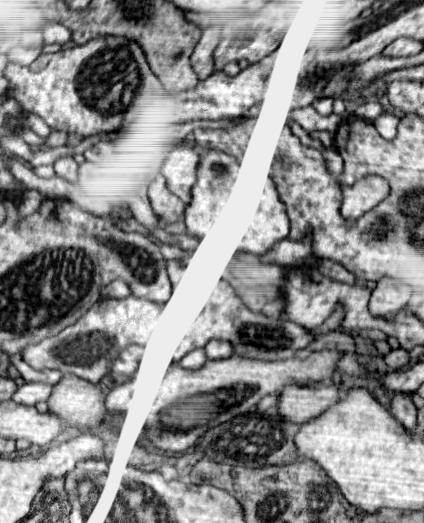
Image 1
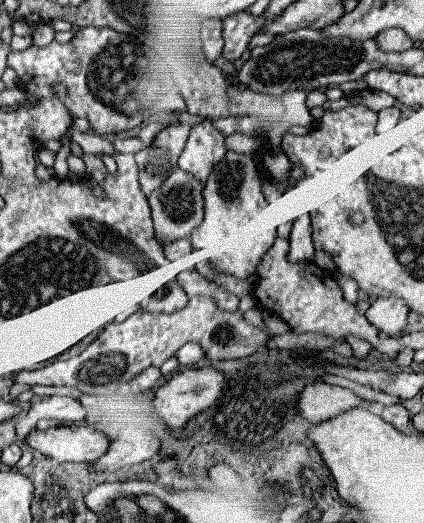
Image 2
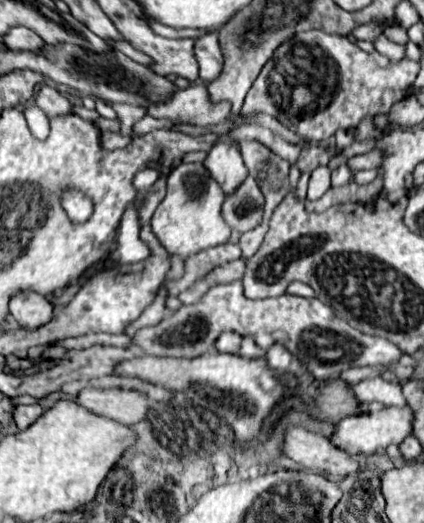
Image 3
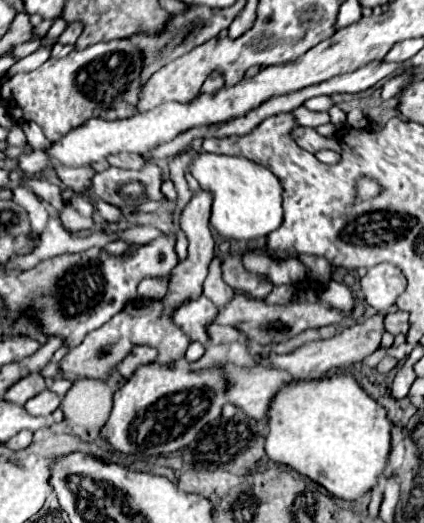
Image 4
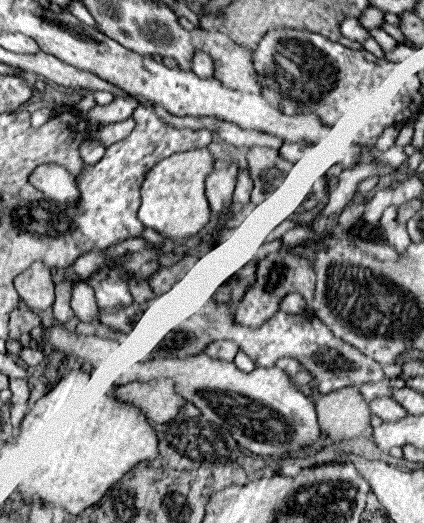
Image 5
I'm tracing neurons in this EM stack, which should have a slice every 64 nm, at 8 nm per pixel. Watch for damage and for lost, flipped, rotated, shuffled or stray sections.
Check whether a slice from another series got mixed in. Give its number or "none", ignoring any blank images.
none

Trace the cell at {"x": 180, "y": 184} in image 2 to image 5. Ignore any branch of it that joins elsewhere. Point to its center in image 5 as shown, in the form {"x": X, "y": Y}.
{"x": 242, "y": 191}

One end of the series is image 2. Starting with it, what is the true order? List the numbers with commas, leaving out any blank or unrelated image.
2, 3, 1, 5, 4

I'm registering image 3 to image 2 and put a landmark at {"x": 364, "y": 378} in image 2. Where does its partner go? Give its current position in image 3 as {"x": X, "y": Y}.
{"x": 55, "y": 379}

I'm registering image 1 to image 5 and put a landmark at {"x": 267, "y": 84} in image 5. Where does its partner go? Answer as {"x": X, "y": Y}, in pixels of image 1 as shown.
{"x": 137, "y": 92}

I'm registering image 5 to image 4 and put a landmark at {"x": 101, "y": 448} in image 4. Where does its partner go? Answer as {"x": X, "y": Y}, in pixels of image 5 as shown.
{"x": 328, "y": 454}

